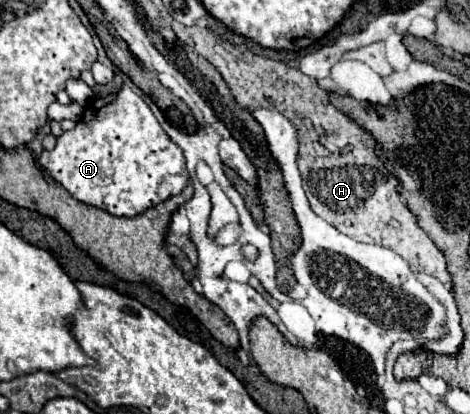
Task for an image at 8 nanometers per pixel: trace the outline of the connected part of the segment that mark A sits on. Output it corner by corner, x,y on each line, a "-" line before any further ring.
124,85
120,91
106,97
98,97
90,105
92,107
84,109
78,125
58,137
54,151
44,151
40,155
40,165
54,181
58,181
74,199
104,209
116,217
136,217
146,209
166,201
168,197
182,193
188,183
182,149
172,143
172,139
160,127
154,113
140,95
136,95
130,87

